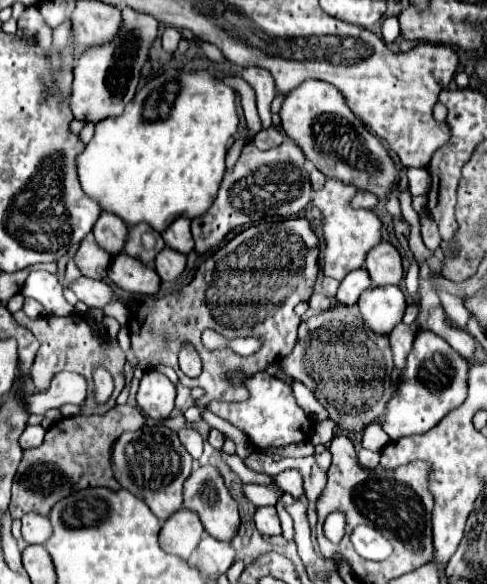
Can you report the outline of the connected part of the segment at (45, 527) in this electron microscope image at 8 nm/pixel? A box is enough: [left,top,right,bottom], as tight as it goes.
[21,514,51,544]

